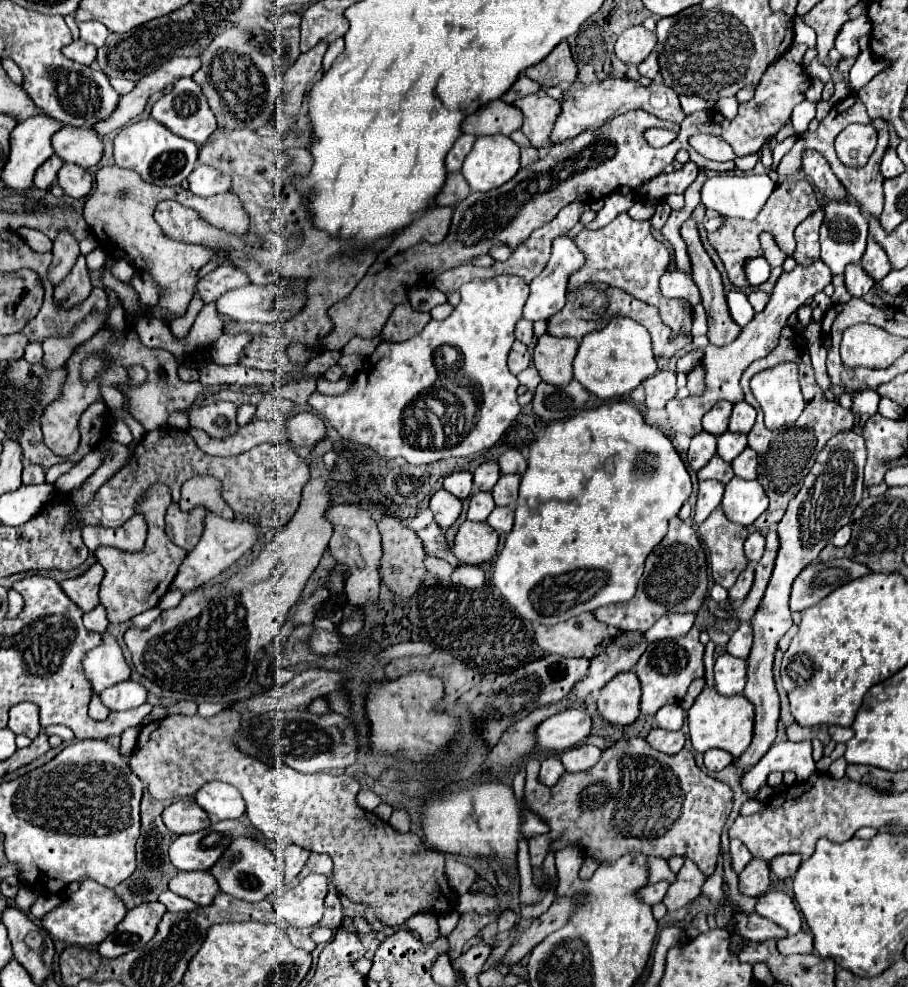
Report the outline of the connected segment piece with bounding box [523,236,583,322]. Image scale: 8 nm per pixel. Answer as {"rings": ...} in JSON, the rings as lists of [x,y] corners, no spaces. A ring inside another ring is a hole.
{"rings":[[[557,236],[553,240],[553,248],[551,248],[551,258],[547,262],[547,266],[543,268],[543,272],[531,282],[531,294],[525,302],[523,308],[523,318],[535,322],[535,320],[547,320],[553,314],[557,314],[563,306],[565,306],[565,294],[567,294],[567,280],[571,276],[571,272],[575,272],[575,268],[579,268],[579,264],[583,264],[583,254],[579,252],[579,248],[575,248],[575,242],[569,236]]]}

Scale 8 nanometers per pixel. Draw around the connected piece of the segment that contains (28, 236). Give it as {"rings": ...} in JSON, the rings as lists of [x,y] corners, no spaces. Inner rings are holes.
{"rings":[[[19,228],[17,232],[23,236],[23,240],[25,240],[33,250],[37,250],[37,252],[49,252],[49,250],[51,250],[51,240],[49,240],[45,234],[41,234],[39,230]]]}

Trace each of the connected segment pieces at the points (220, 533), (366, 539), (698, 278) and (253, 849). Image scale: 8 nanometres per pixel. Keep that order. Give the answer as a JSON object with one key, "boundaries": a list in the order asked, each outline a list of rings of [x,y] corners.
{"boundaries":[[[[207,512],[205,532],[203,532],[199,544],[181,562],[179,572],[173,578],[173,586],[179,588],[181,592],[191,592],[191,590],[211,582],[213,578],[219,576],[219,572],[227,570],[241,554],[245,554],[257,542],[259,534],[261,534],[261,530],[257,524],[239,522],[239,520],[223,520],[223,518],[215,518],[211,512]]],[[[349,504],[349,506],[333,506],[327,512],[327,518],[335,524],[331,536],[331,554],[339,556],[339,562],[343,562],[351,572],[351,576],[345,582],[345,592],[349,596],[349,602],[365,606],[367,602],[379,596],[379,560],[383,554],[379,528],[373,520],[373,514],[363,510],[361,506]]],[[[689,218],[689,220],[681,226],[679,232],[681,232],[681,236],[683,236],[685,244],[687,244],[687,256],[689,256],[689,260],[691,260],[691,270],[693,270],[691,274],[693,274],[695,284],[697,284],[699,290],[701,290],[703,308],[707,310],[707,326],[709,326],[709,330],[707,330],[707,338],[709,338],[709,342],[715,344],[715,346],[725,346],[725,344],[729,344],[731,340],[735,340],[735,336],[739,336],[741,326],[737,326],[729,314],[721,274],[717,272],[715,264],[711,262],[709,254],[705,252],[703,244],[701,244],[701,240],[699,240],[699,232],[697,232],[697,224],[695,224],[695,220]]],[[[243,836],[231,840],[231,844],[225,848],[221,858],[213,864],[209,872],[215,876],[219,888],[225,894],[247,902],[261,902],[267,894],[271,894],[277,886],[283,884],[283,862],[275,858],[275,854],[267,848],[265,842]]]]}

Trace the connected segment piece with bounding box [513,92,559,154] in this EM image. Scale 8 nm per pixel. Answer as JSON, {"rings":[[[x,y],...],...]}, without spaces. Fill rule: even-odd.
{"rings":[[[537,92],[523,96],[513,104],[523,112],[521,132],[541,154],[545,154],[551,148],[547,134],[551,134],[551,126],[555,124],[555,116],[559,114],[559,100]]]}

